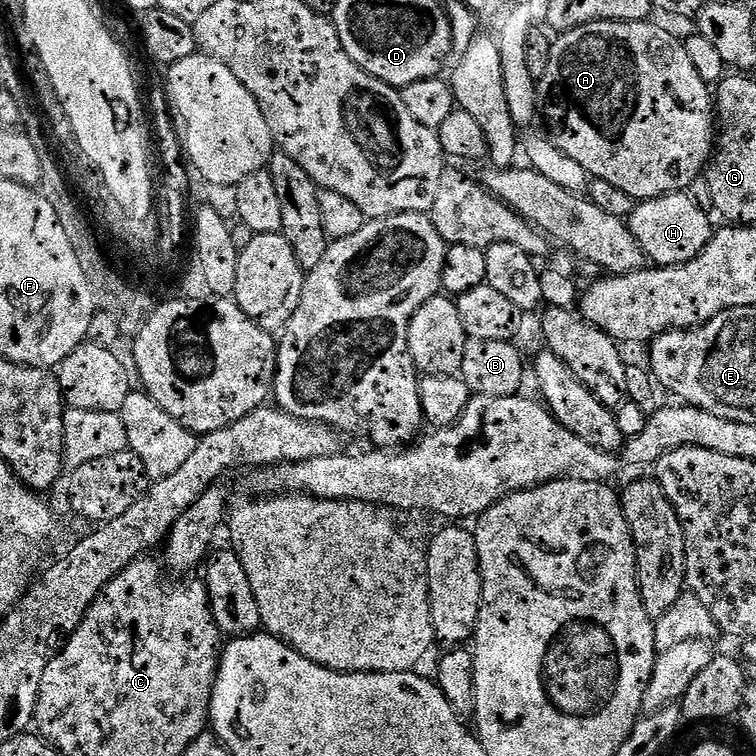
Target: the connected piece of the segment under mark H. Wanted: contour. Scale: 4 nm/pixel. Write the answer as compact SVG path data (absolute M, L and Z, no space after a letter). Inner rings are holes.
M683 191L639 201L627 217L626 223L645 257L661 268L672 268L675 264L695 260L712 239L714 231L714 225L708 221L707 214Z

